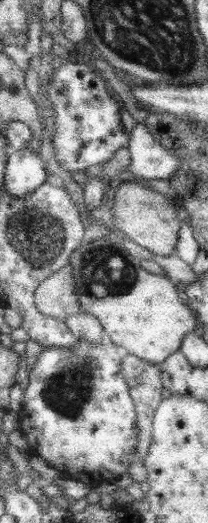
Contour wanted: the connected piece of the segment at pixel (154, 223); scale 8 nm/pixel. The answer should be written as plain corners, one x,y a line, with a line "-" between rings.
126,178
115,193
113,203
110,217
112,227
118,234
125,235
154,254
160,256
175,254
180,222
178,222
176,210
172,208
167,195
153,190
144,182

